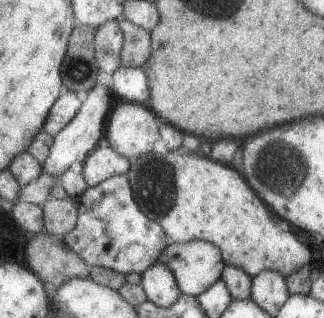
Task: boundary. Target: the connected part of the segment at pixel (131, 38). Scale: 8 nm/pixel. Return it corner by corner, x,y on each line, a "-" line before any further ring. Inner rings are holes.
121,17
118,20
124,39
122,44
120,66
123,68
140,67
150,55
150,31
134,25

